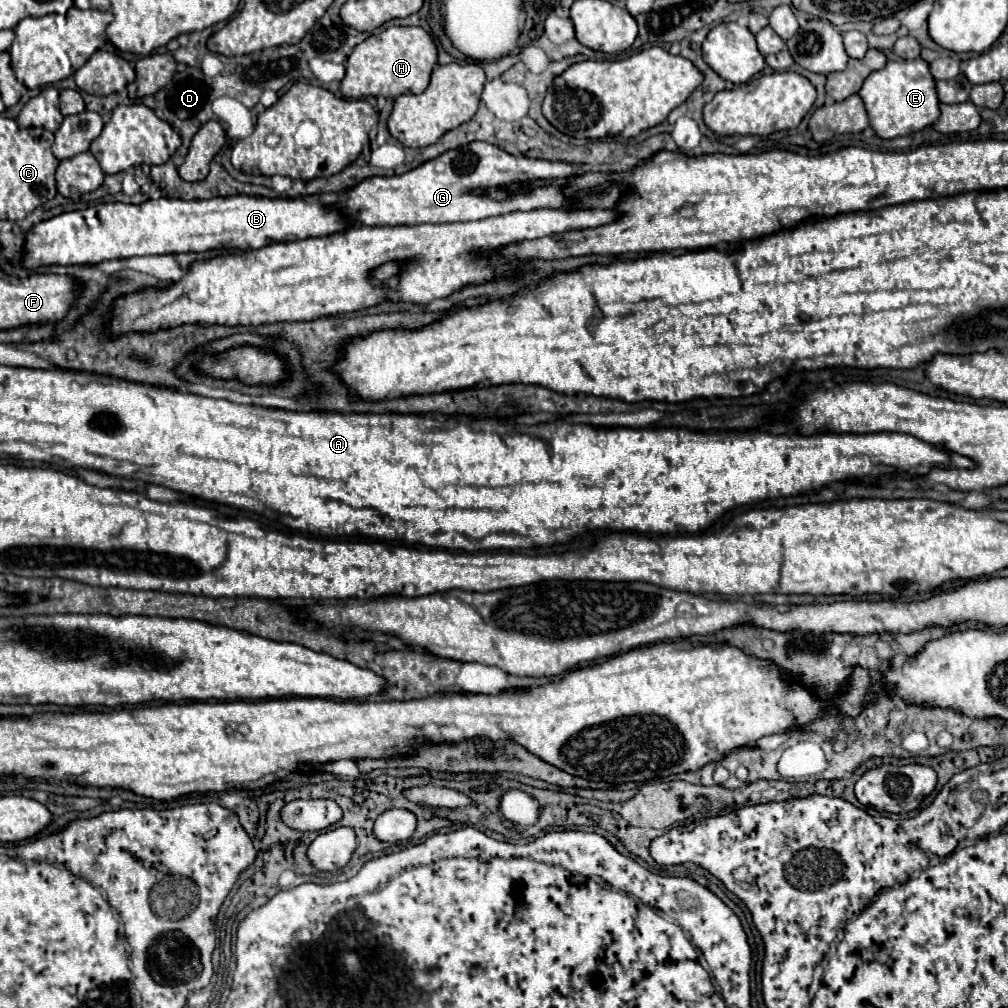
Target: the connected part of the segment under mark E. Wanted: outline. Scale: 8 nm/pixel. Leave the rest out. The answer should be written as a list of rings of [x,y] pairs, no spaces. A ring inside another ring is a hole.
[[[922,58],[918,60],[896,60],[896,62],[888,62],[882,70],[872,72],[858,96],[862,98],[868,118],[870,118],[870,126],[874,128],[876,136],[880,138],[896,138],[896,136],[908,136],[910,132],[918,132],[930,124],[934,124],[940,116],[940,100],[936,94],[936,82],[930,74],[930,66],[928,62],[924,62]]]

